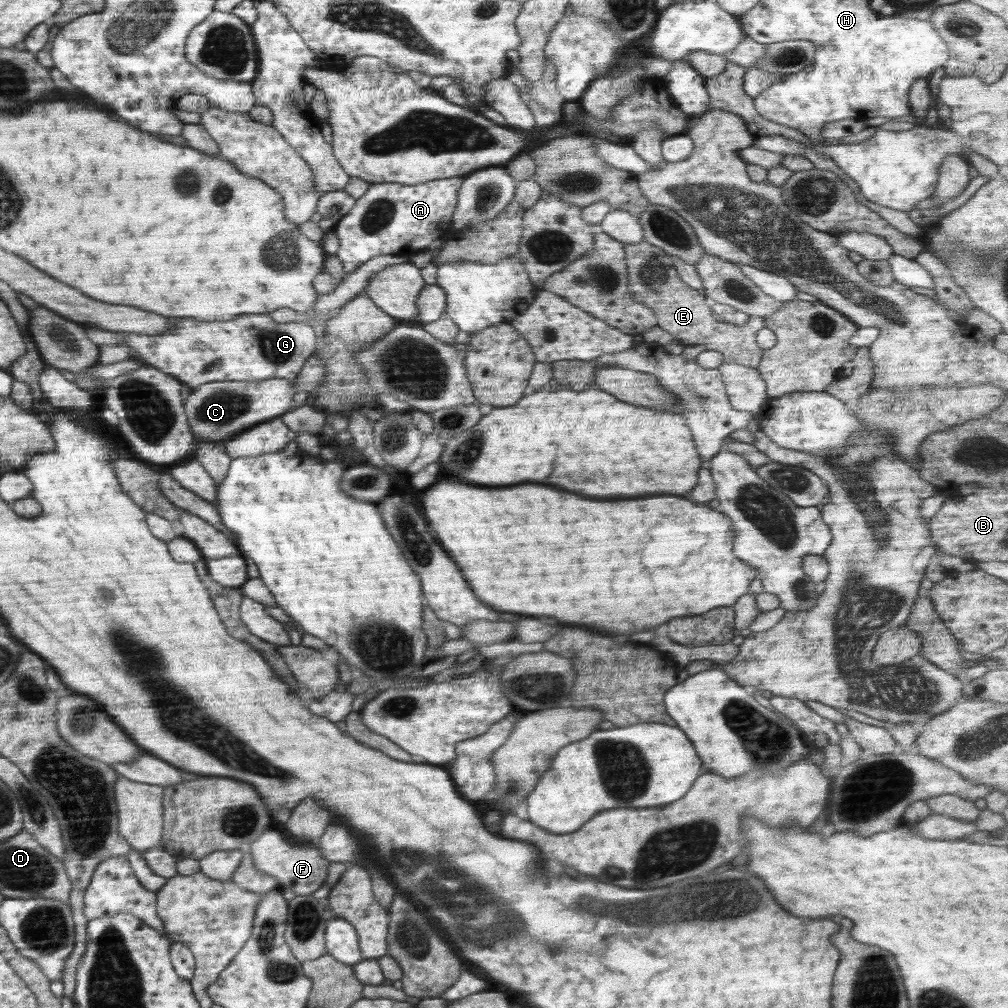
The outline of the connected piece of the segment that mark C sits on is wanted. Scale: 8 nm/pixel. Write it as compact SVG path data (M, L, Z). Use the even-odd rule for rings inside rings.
M285 378L207 382L192 389L184 404L184 412L187 423L198 440L224 443L255 424L284 415L295 407L293 398L296 393L293 382Z

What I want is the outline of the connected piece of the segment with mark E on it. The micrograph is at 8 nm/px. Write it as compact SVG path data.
M646 240L637 243L625 243L625 264L627 266L629 292L635 301L644 303L657 318L657 326L685 345L702 344L705 350L717 350L722 353L726 363L738 363L756 368L763 353L756 342L756 334L766 326L766 319L751 316L743 326L721 320L713 312L711 303L703 293L688 286L672 266L670 256L659 246Z

